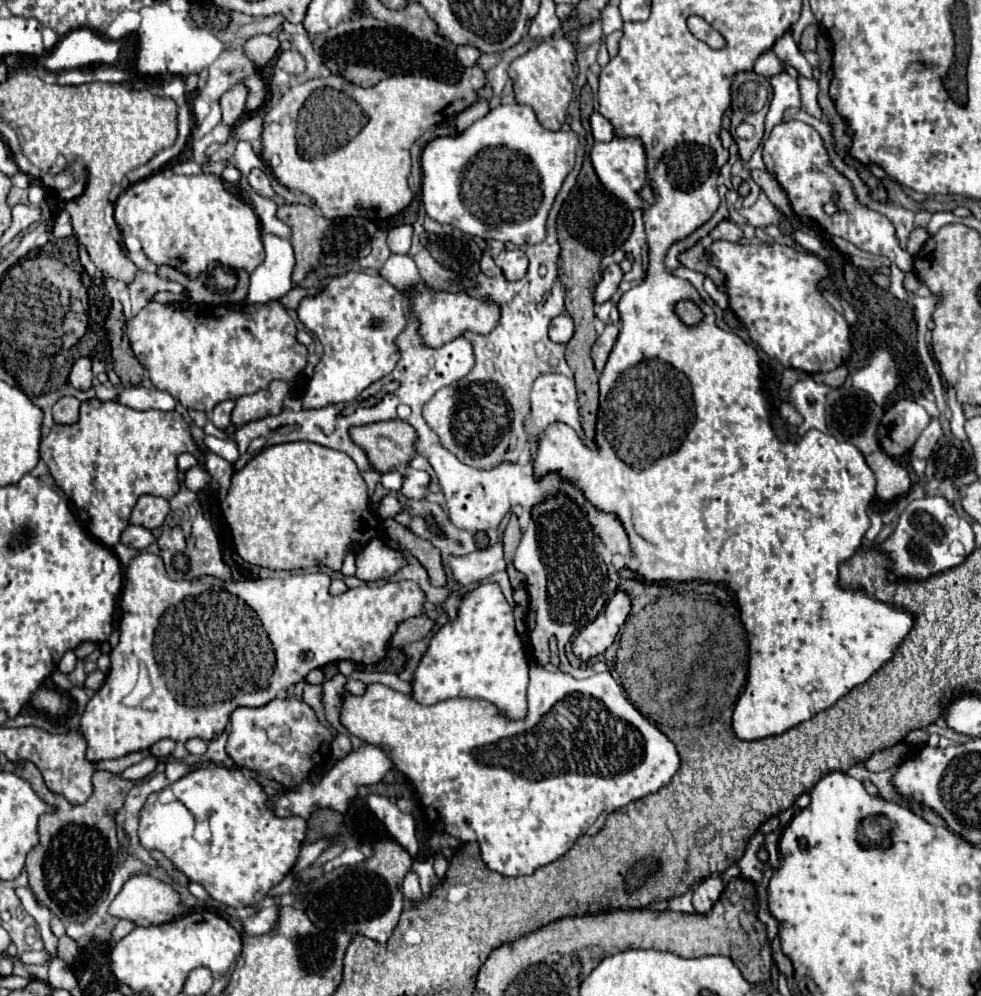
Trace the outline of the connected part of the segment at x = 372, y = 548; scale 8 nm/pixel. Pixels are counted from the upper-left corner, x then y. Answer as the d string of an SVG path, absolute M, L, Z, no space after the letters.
M373 539L357 555L357 579L369 583L377 579L389 579L395 571L403 567L403 555L387 547L383 541Z

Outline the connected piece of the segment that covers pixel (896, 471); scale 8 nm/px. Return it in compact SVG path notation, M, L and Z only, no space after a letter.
M875 451L867 457L869 469L877 479L877 497L883 501L893 501L909 491L911 479L907 470L895 463L885 451Z

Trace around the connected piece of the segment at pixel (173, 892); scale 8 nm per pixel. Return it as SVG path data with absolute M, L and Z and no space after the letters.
M135 873L131 875L123 889L119 891L119 895L113 899L113 903L109 905L109 915L117 917L117 919L129 919L135 923L135 927L151 927L151 925L161 925L161 923L169 923L179 915L185 915L187 907L181 901L181 895L177 893L177 889L171 883L165 883L153 875L147 873Z

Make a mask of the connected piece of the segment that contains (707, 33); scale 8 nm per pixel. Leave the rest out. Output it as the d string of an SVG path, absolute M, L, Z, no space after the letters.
M691 15L687 19L687 27L689 27L689 31L695 37L699 37L701 41L705 41L709 47L713 47L713 49L723 49L725 47L725 39L709 23L705 23L701 17Z

